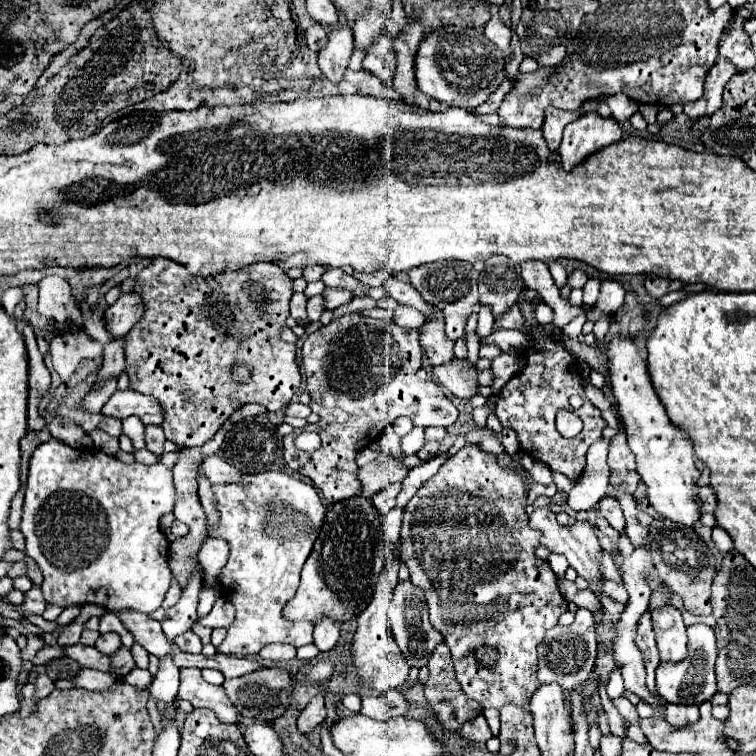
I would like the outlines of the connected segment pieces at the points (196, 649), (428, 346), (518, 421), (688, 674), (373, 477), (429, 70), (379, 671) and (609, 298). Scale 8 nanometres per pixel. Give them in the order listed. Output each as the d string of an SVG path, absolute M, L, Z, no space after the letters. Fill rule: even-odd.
M187 631L185 635L177 637L177 639L175 639L175 645L177 645L181 651L185 651L185 653L201 653L201 647L203 647L201 639L199 639L193 631Z
M437 307L433 309L435 313L425 319L423 327L421 327L421 335L419 335L419 343L423 347L423 351L427 353L431 365L441 365L441 363L449 363L453 359L453 341L445 337L443 327L443 315L441 311L437 311Z
M535 335L527 351L529 363L503 387L499 395L499 405L495 405L495 413L503 427L511 427L517 431L521 449L525 453L547 463L553 471L567 475L571 481L577 481L585 467L585 453L601 437L605 421L601 419L601 411L587 399L577 369L577 361L565 349L563 343L557 343L545 335ZM577 397L581 399L581 403L571 405L573 399ZM557 409L575 411L583 419L583 431L577 437L567 439L557 431L555 427Z
M691 625L687 627L689 637L689 655L679 663L659 663L657 667L657 689L661 697L665 697L669 703L695 703L701 705L703 701L711 699L715 695L715 659L717 659L717 647L715 647L715 631L707 625Z
M377 451L377 459L359 469L359 481L363 485L361 495L371 497L381 487L387 487L389 483L395 483L395 481L403 481L407 473L409 469L403 465L399 457Z
M455 25L439 27L437 31L427 31L419 43L415 55L415 77L419 91L425 95L451 107L473 109L479 107L505 77L505 59L501 49L497 49L497 45L477 29L463 29Z
M399 549L389 555L389 559L383 565L383 571L379 575L379 581L375 585L375 593L367 609L357 617L357 633L353 637L353 659L357 673L365 681L367 687L379 689L379 691L389 691L401 687L407 677L409 677L409 665L405 661L405 655L397 647L397 641L393 639L393 633L389 631L389 621L387 621L387 605L393 599L393 587L397 585L397 573L399 573L401 557Z
M603 279L601 293L599 293L597 303L595 303L595 309L587 315L587 319L597 321L603 315L611 315L619 305L623 305L623 297L625 297L625 289L623 289L623 285L619 281Z

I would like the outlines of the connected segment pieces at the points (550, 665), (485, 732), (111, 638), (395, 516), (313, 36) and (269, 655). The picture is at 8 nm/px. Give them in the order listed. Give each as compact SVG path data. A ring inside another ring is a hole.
M579 607L575 613L575 621L569 627L559 627L557 631L549 631L549 645L547 639L543 639L537 651L539 651L539 671L537 671L539 683L557 683L565 691L571 691L577 685L585 683L591 675L597 657L593 613L589 609Z
M483 715L471 719L469 723L463 723L463 727L459 729L459 733L461 733L461 737L465 737L465 739L469 739L473 743L485 743L485 741L493 737Z
M105 633L99 637L97 645L95 645L101 653L107 653L107 655L113 655L119 647L121 647L121 637L117 633Z
M393 507L393 511L389 511L389 515L383 521L383 533L385 533L385 541L387 541L387 553L395 549L393 547L395 543L399 543L401 519L403 519L403 509L401 507Z
M311 23L305 31L305 39L307 39L309 49L319 51L327 43L327 31L325 27L321 27L321 23Z
M275 643L275 645L263 647L259 655L273 661L289 661L289 659L295 659L295 647L289 647L287 643Z

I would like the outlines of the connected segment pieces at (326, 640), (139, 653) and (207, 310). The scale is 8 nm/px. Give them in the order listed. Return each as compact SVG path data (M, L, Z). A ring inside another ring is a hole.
M323 617L315 623L313 637L315 637L315 645L321 653L331 651L337 645L339 635L341 635L341 627L333 617Z
M134 643L131 647L131 651L133 653L133 658L135 659L136 667L142 668L142 669L148 669L151 671L151 673L155 673L157 669L157 665L149 665L149 659L153 659L153 655L149 657L149 653L141 647L138 643Z
M157 257L153 259L151 265L147 265L139 275L137 275L137 283L135 283L135 291L141 293L143 297L143 305L145 305L145 313L141 317L141 321L127 333L125 337L125 357L127 357L127 365L125 371L129 375L129 387L155 397L161 403L163 409L163 429L169 441L183 445L183 447L195 447L195 445L203 445L209 439L213 439L213 435L221 429L221 425L225 423L225 419L241 409L247 403L259 403L265 405L267 411L279 411L283 407L287 407L293 399L293 395L297 393L299 385L301 385L301 375L299 375L299 367L295 363L295 351L297 347L293 343L285 343L281 341L281 329L285 327L285 319L289 317L289 299L293 297L293 281L287 277L287 271L283 267L277 267L277 263L253 263L249 267L241 267L237 271L221 271L215 275L207 275L207 277L199 277L199 275L191 275L181 263L169 261L165 257ZM235 365L247 365L251 369L251 377L245 383L239 383L233 377L233 367ZM187 391L191 395L191 401L183 399L181 393Z

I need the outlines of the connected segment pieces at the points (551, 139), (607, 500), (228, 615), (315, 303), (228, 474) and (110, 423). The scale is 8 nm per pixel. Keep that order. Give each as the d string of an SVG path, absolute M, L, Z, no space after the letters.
M547 107L545 111L545 121L543 121L543 135L551 151L557 151L561 143L561 131L565 125L575 121L581 115L581 111L563 111L557 107Z
M611 495L603 497L603 499L597 503L597 511L609 521L611 527L615 527L617 531L623 531L623 527L625 527L625 519L623 519L619 501L617 501L615 497L611 497Z
M219 597L217 603L213 605L211 613L205 615L205 617L201 617L199 621L203 625L207 625L207 627L229 627L229 623L233 623L233 615L235 615L233 603L229 603L227 599Z
M315 295L315 297L311 297L307 301L307 317L309 317L309 321L319 321L323 311L325 311L325 299L323 299L323 295Z
M211 455L207 459L203 459L201 469L205 471L205 475L209 477L209 481L213 483L241 483L243 473L237 471L233 465L225 463L223 459L219 459L217 455Z
M105 417L99 423L99 429L103 429L105 433L109 433L111 437L119 437L121 435L121 421L119 419L113 419L113 417Z

